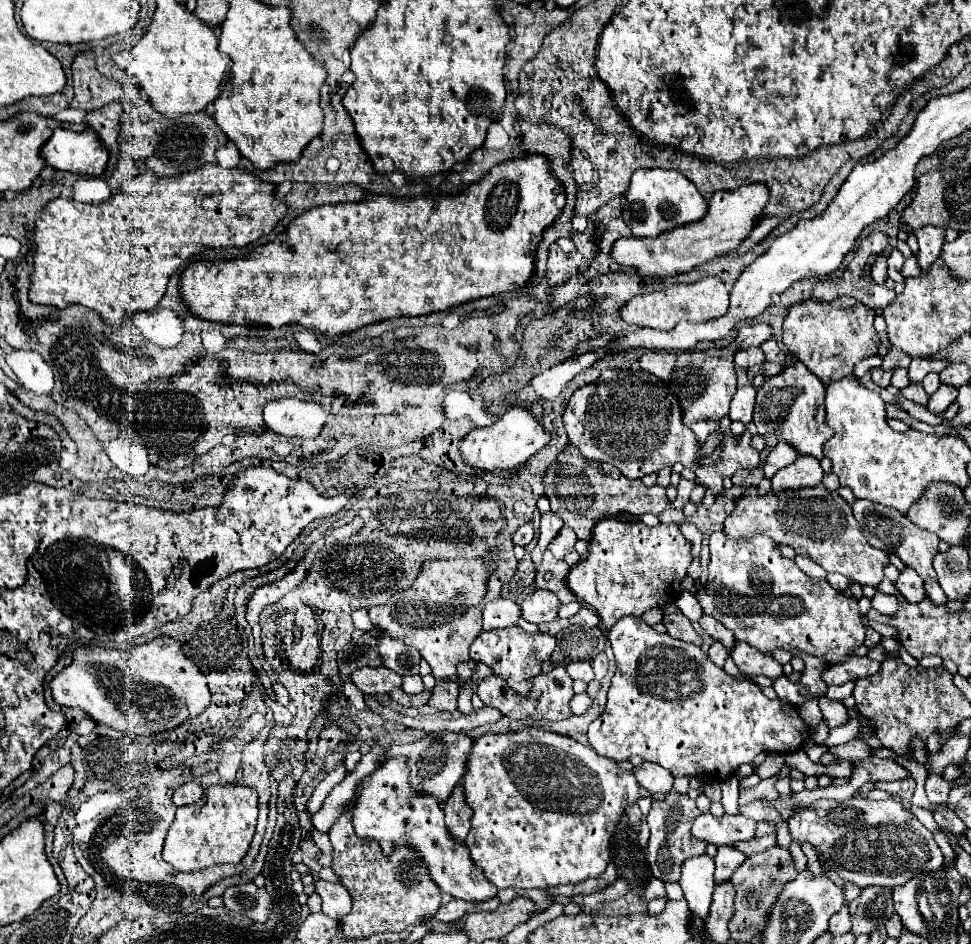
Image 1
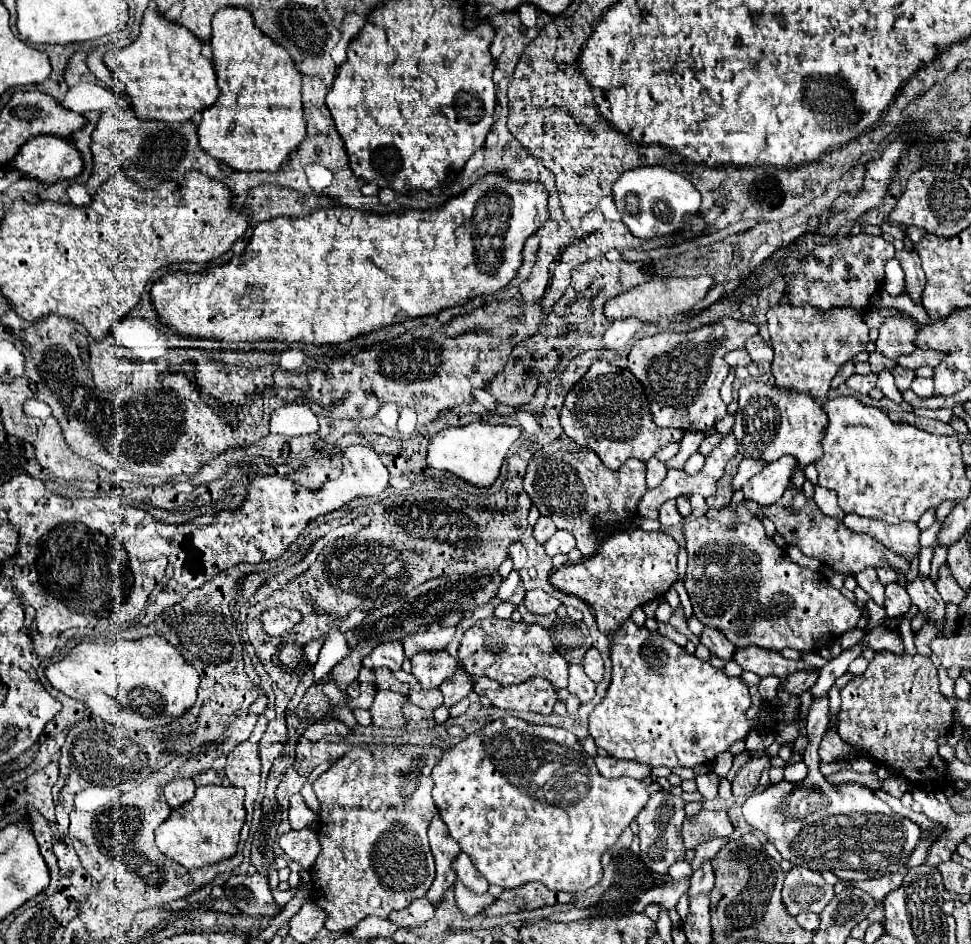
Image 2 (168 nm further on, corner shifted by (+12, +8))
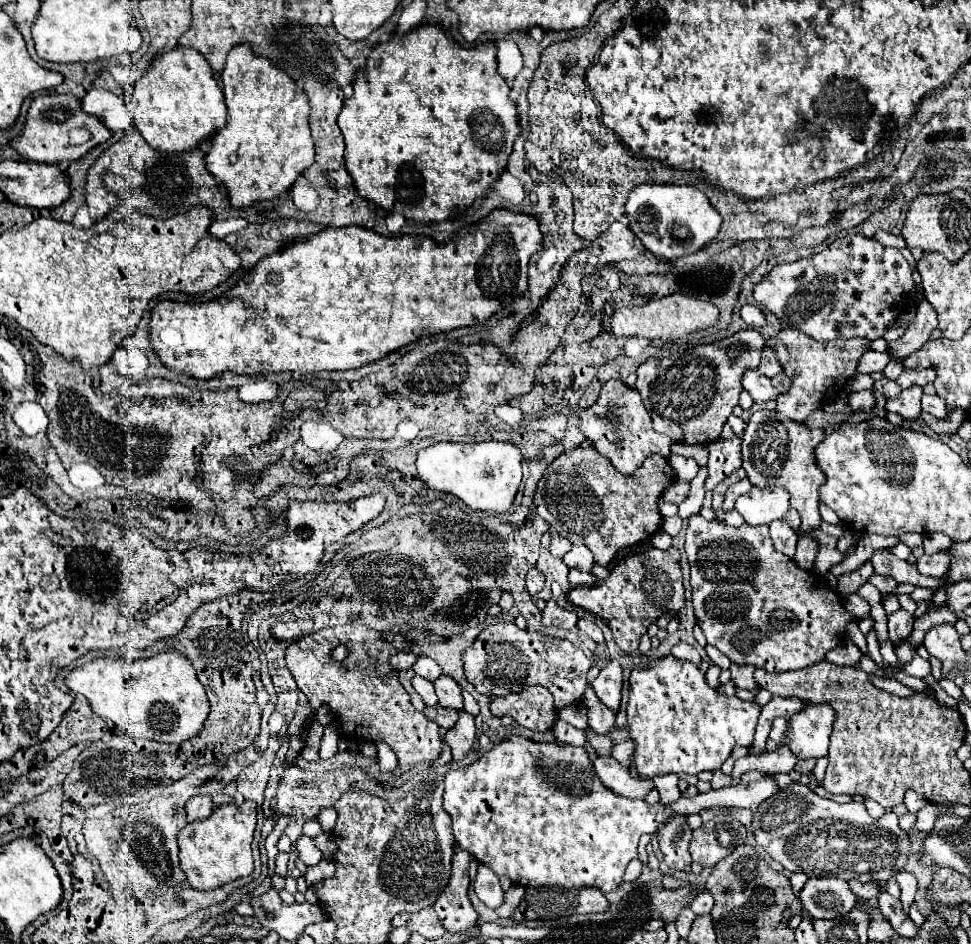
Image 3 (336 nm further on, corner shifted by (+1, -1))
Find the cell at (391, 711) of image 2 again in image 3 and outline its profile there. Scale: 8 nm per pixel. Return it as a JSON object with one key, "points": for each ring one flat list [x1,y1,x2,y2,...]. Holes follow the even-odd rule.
{"points":[[344,625,320,629,296,639,286,649,286,665,312,707,330,705,346,739,388,743,398,755,400,765,396,775,400,775,420,761,434,761,440,755,442,739,438,735,438,725,414,709,410,695,398,683,398,673,388,663,394,653,396,649,386,645,378,631,366,629,364,625],[340,643,348,645,350,651,344,663,330,659,330,649]]}

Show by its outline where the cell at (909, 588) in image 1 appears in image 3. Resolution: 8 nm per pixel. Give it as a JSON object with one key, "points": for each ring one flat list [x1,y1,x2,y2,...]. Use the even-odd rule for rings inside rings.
{"points":[[898,609,896,613,888,615,888,631,890,631,890,641,900,641,902,637,908,637,910,635,910,629,912,629,912,621,914,617,904,611,904,609]]}

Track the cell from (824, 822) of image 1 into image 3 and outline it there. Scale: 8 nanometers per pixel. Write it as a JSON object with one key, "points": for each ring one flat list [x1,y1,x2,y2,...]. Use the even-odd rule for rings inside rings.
{"points":[[798,781,780,789,754,809,752,829,756,843,792,873,838,877,844,881,856,879,860,883,874,883,880,891,886,887,888,879,906,867,912,855,912,839,900,829,898,817,892,811,880,819,872,819,864,803,852,801,842,805,824,799]]}

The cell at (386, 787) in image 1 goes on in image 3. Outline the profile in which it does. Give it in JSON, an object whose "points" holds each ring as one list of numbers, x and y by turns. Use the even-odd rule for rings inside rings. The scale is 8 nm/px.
{"points":[[478,865,478,875,474,881,474,891,476,897,490,909,496,909,502,905,502,887,498,877,494,877,494,873,490,873,490,869,486,869,486,865]]}

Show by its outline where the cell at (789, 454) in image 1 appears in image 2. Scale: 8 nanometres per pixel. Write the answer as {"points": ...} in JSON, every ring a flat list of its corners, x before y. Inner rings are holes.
{"points":[[743,458,741,460,741,464,739,464,739,470,737,470,737,474,733,476,733,482,731,482,731,488,733,490,739,490,747,480,751,480,761,468,763,468,765,464,763,462,759,462,759,460,747,460,747,458]]}

